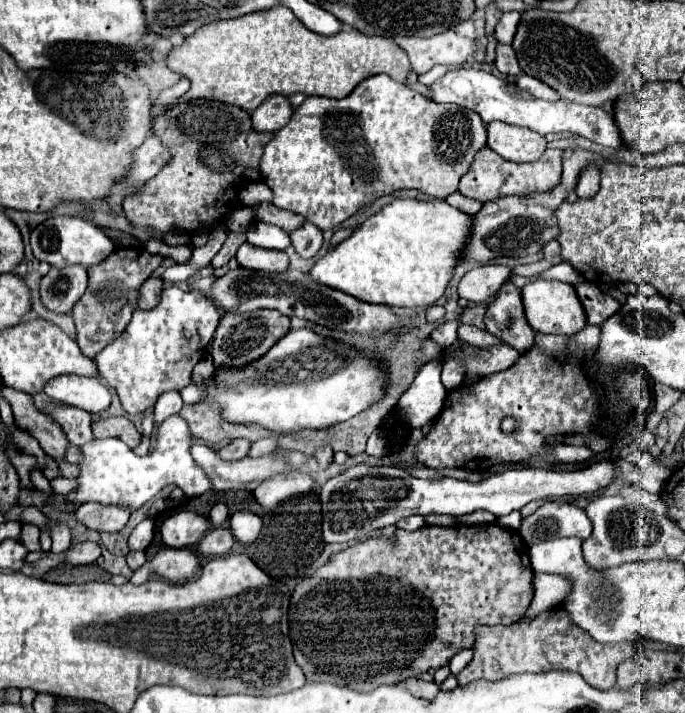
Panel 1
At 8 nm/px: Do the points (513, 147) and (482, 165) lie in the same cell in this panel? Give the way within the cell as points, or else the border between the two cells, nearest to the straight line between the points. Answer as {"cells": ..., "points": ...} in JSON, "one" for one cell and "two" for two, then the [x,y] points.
{"cells":"two","points":[[487,145],[497,152],[499,156],[505,158],[505,160],[518,163],[536,162],[543,156],[547,147]]}

